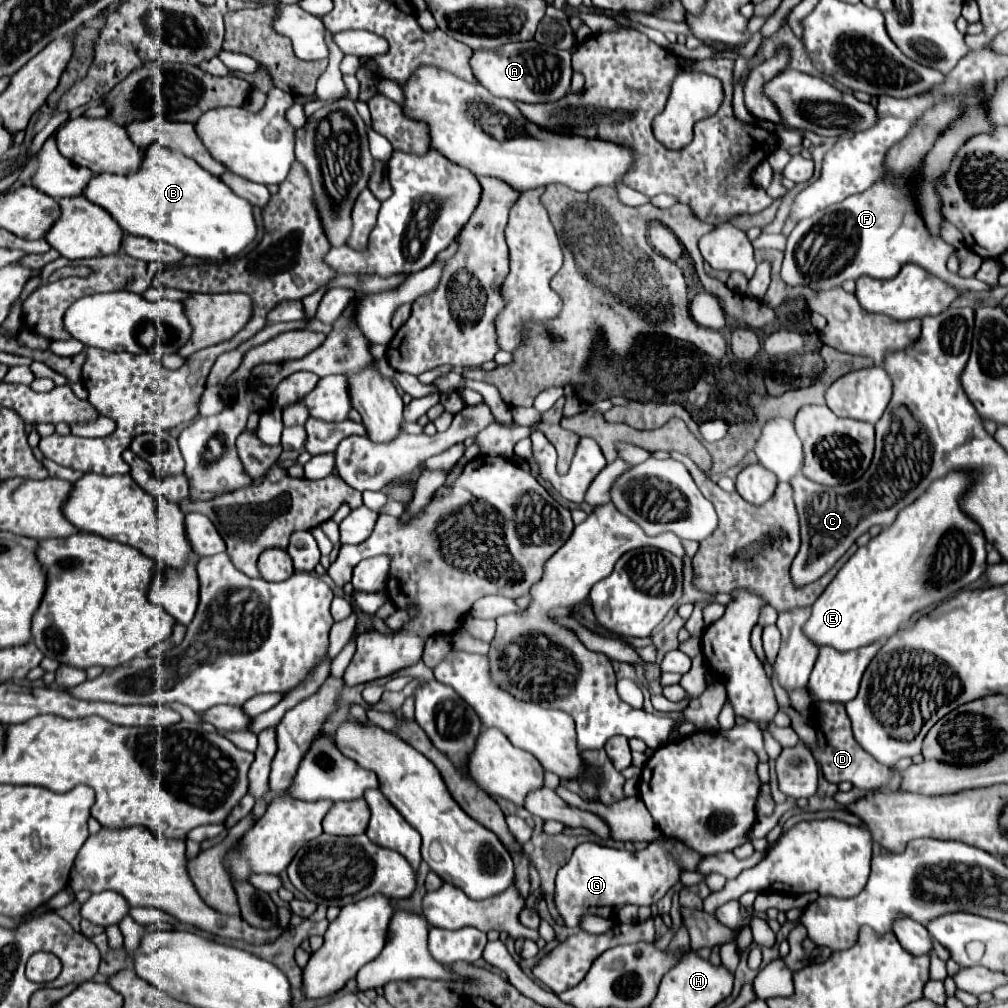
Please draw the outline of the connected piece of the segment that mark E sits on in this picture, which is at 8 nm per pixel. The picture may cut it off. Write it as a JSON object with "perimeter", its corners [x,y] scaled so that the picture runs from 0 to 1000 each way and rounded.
{"perimeter":[[[940,469],[935,475],[929,475],[921,483],[921,489],[913,491],[913,497],[907,497],[905,501],[901,501],[901,505],[895,505],[893,513],[889,513],[883,523],[877,523],[873,531],[865,533],[859,543],[853,543],[839,557],[839,561],[831,566],[819,586],[806,600],[806,610],[798,620],[800,630],[810,640],[823,640],[831,646],[843,646],[863,640],[871,634],[881,634],[891,624],[899,622],[909,608],[925,604],[933,596],[946,592],[950,586],[966,578],[976,568],[976,527],[952,505],[952,493],[956,493],[956,485],[964,481],[962,473],[964,469]]]}

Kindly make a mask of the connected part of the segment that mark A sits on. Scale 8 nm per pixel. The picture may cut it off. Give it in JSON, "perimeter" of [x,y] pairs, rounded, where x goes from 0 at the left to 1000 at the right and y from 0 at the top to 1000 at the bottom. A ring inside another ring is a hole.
{"perimeter":[[[528,41],[496,45],[490,51],[468,51],[466,57],[470,76],[492,96],[502,96],[520,102],[544,102],[560,96],[565,90],[567,49],[556,51]]]}

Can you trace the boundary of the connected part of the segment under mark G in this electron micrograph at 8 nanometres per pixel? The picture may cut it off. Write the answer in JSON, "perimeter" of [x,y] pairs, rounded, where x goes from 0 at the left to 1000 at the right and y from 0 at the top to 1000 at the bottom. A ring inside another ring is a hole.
{"perimeter":[[[655,830],[643,836],[637,844],[615,844],[597,840],[593,836],[577,836],[571,840],[567,852],[554,864],[552,870],[552,898],[563,920],[573,920],[575,910],[583,902],[597,902],[597,910],[609,910],[617,898],[649,898],[659,886],[675,874],[675,862],[690,864],[696,848],[683,842],[677,834]]]}

